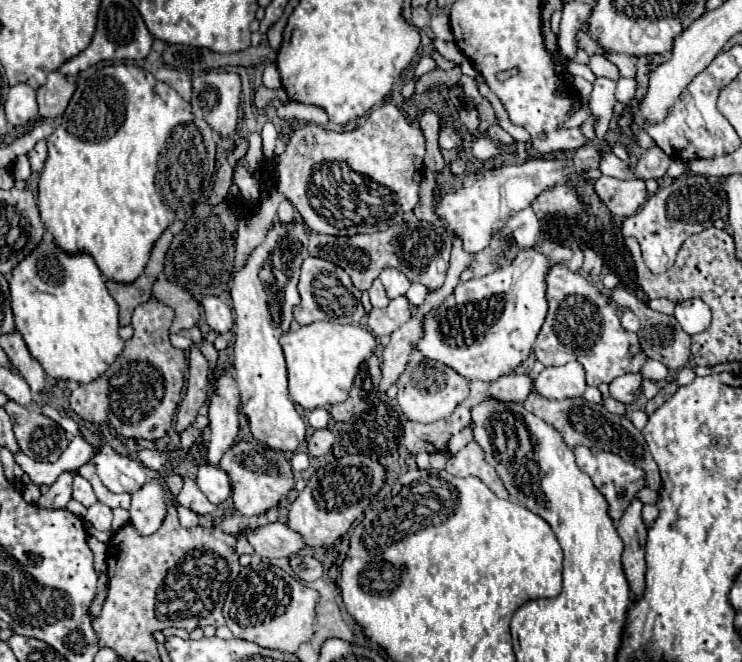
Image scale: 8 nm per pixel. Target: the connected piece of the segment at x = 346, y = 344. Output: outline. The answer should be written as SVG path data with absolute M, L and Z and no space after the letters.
M319 321L305 327L295 327L281 339L281 347L287 359L289 371L289 395L305 409L327 407L343 403L359 375L361 363L365 363L377 349L373 333L361 325L339 325L331 321Z

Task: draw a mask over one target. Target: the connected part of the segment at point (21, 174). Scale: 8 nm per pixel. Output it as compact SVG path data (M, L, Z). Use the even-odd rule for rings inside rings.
M21 155L21 157L15 159L13 169L11 169L11 175L13 175L15 181L17 181L17 179L29 179L31 171L29 171L29 161L27 161L25 155Z

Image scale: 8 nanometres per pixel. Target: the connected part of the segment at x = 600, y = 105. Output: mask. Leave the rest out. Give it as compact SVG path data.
M597 77L593 83L593 93L589 99L589 111L595 118L595 134L597 138L603 139L609 129L609 119L615 105L615 87L617 83L605 77Z

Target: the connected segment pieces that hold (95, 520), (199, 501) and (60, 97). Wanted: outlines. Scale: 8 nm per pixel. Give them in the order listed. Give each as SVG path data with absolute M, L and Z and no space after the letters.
M95 503L87 509L85 521L89 521L95 529L99 531L111 531L111 521L113 521L113 511L105 503Z
M187 479L187 485L183 485L183 489L179 491L177 501L179 501L179 505L195 511L197 515L207 515L207 513L215 513L217 511L217 505L213 505L205 497L205 493L197 487L197 483L191 481L191 479Z
M53 71L47 77L47 83L37 91L39 117L59 117L65 111L73 91L75 85L69 83L59 71Z

